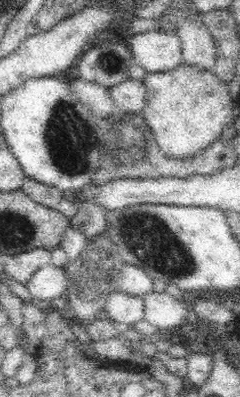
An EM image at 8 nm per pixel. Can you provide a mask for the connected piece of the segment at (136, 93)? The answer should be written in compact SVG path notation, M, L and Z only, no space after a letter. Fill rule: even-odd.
M131 79L109 89L115 111L140 116L147 100L145 84Z

